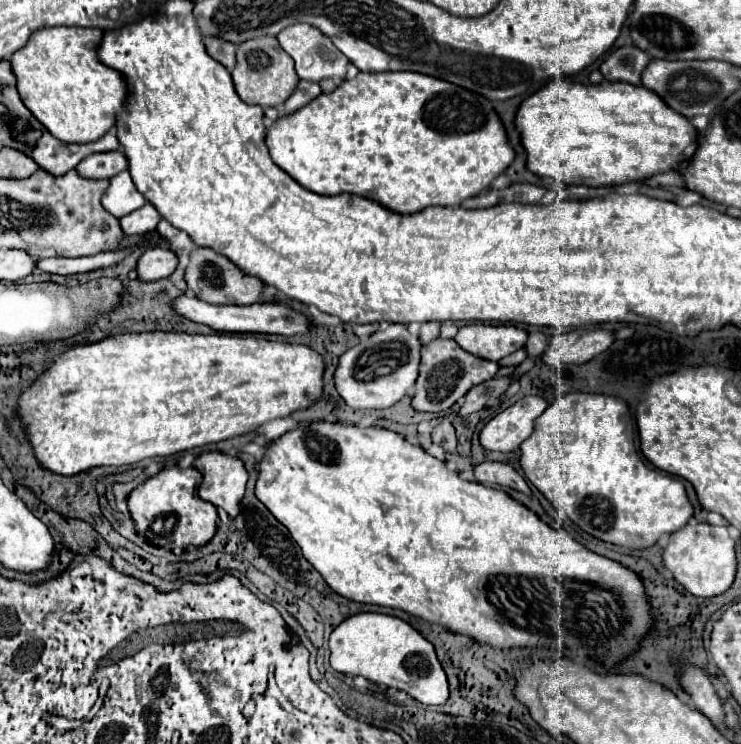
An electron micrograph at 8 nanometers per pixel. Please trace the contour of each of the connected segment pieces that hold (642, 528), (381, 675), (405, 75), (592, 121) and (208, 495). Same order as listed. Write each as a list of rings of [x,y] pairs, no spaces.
[[[575,392],[565,394],[549,408],[547,406],[549,404],[541,396],[521,398],[483,426],[479,434],[481,446],[493,452],[513,452],[525,440],[521,444],[519,460],[525,476],[557,510],[565,512],[581,530],[603,542],[625,546],[629,550],[645,550],[651,548],[663,534],[673,534],[689,522],[693,506],[687,498],[683,482],[655,468],[647,468],[639,458],[633,440],[633,420],[623,400],[603,394]]]
[[[375,612],[349,616],[331,632],[329,650],[331,668],[341,674],[363,676],[375,684],[405,690],[413,700],[425,706],[445,704],[449,698],[447,678],[435,656],[433,644],[401,618]]]
[[[359,72],[353,80],[343,80],[333,92],[317,96],[315,100],[311,100],[303,108],[295,110],[293,114],[279,116],[273,122],[273,126],[267,130],[265,144],[271,152],[273,162],[281,170],[285,170],[295,182],[299,182],[303,188],[307,188],[315,194],[327,194],[327,196],[345,194],[345,192],[357,194],[357,196],[363,196],[363,198],[369,198],[369,200],[381,204],[383,208],[391,208],[391,212],[395,212],[395,214],[415,214],[429,206],[459,206],[463,200],[485,192],[489,188],[491,180],[497,178],[501,172],[505,172],[505,168],[515,158],[515,152],[511,150],[511,146],[507,142],[501,120],[499,120],[497,112],[491,108],[491,102],[487,98],[473,94],[465,88],[459,88],[455,84],[449,84],[445,80],[439,80],[439,78],[435,80],[431,76],[423,76],[417,72]]]
[[[551,80],[521,102],[515,114],[515,126],[527,154],[527,170],[569,186],[619,186],[643,180],[655,172],[673,170],[685,160],[685,150],[695,144],[697,134],[685,116],[669,110],[667,104],[657,94],[647,92],[647,88],[607,80],[599,84]]]
[[[205,452],[193,466],[203,474],[199,486],[201,500],[223,508],[231,518],[239,516],[247,484],[247,470],[241,460],[221,452]]]

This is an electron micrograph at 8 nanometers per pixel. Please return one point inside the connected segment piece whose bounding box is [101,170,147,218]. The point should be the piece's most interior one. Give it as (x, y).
(121, 197)

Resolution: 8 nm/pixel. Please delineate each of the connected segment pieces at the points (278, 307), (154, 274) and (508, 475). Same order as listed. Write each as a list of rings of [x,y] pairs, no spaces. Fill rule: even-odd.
[[[181,294],[171,302],[171,308],[197,324],[205,324],[215,332],[237,332],[237,334],[279,334],[279,336],[295,336],[309,330],[309,322],[303,314],[295,312],[283,304],[253,304],[253,306],[213,306],[209,302],[199,300],[193,294]]]
[[[149,248],[139,256],[135,270],[139,274],[139,280],[153,282],[171,276],[175,266],[177,266],[177,254],[165,248]]]
[[[483,462],[475,468],[475,478],[477,478],[479,484],[485,484],[485,486],[503,486],[503,488],[519,490],[527,496],[531,494],[527,482],[523,480],[523,476],[511,464]]]

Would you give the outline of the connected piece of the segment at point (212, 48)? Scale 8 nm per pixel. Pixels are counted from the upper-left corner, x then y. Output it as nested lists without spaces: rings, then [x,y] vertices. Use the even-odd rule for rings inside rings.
[[[205,38],[205,46],[211,58],[215,58],[217,62],[221,62],[227,70],[233,70],[235,66],[235,44],[229,44],[227,40],[217,40],[217,38]]]

